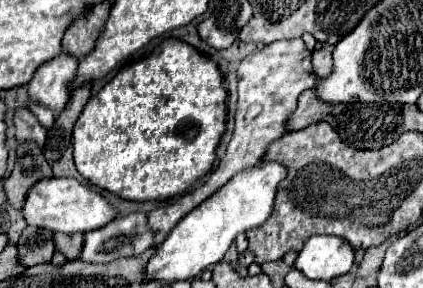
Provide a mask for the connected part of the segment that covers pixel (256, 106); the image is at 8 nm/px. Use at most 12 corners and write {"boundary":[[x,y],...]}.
{"boundary":[[278,40],[238,64],[226,156],[148,224],[160,244],[234,174],[284,136],[314,88],[312,52]]}

